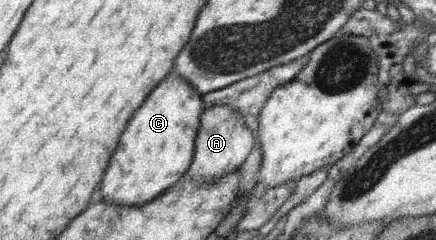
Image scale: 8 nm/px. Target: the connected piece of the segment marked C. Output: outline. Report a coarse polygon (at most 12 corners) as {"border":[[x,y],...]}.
{"border":[[173,71],[122,130],[97,198],[158,198],[194,157],[202,94]]}

